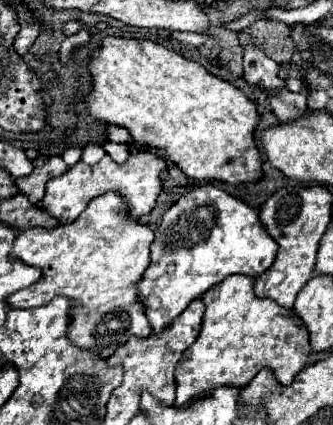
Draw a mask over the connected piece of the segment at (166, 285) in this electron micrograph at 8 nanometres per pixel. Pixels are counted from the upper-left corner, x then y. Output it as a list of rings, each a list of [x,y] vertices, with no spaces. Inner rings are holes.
[[[198,186],[184,194],[156,226],[150,246],[150,266],[138,282],[138,300],[144,304],[154,334],[170,328],[186,306],[232,274],[250,278],[266,272],[278,246],[262,230],[258,212],[216,186]]]

